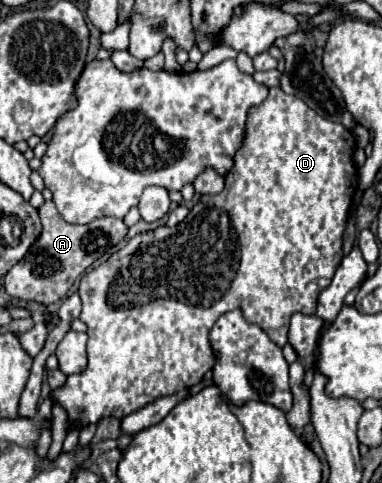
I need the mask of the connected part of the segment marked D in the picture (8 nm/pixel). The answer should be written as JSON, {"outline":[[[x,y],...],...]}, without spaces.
{"outline":[[[280,86],[270,88],[268,98],[262,104],[258,104],[256,108],[248,110],[242,146],[234,154],[234,164],[226,176],[224,190],[216,196],[202,196],[194,204],[194,208],[186,216],[186,220],[182,220],[178,226],[174,226],[174,228],[160,226],[152,232],[144,232],[144,234],[134,236],[124,248],[120,248],[116,254],[112,254],[104,264],[96,266],[94,270],[90,270],[88,274],[82,276],[80,286],[78,286],[78,294],[82,300],[80,320],[88,326],[88,368],[82,374],[68,376],[68,380],[62,388],[52,390],[52,400],[56,400],[58,404],[62,404],[66,408],[70,422],[80,420],[84,426],[90,422],[98,422],[104,416],[122,418],[122,416],[128,416],[128,414],[140,410],[142,406],[146,406],[148,402],[152,402],[160,396],[170,396],[186,386],[198,384],[202,380],[202,376],[208,370],[212,370],[212,364],[216,362],[212,346],[208,344],[208,332],[214,326],[214,322],[218,320],[218,316],[222,316],[228,310],[240,308],[244,318],[250,324],[260,326],[270,336],[272,342],[276,342],[278,346],[284,346],[288,342],[290,316],[296,312],[302,312],[302,314],[316,312],[318,294],[332,282],[332,276],[344,258],[342,234],[346,228],[348,210],[352,206],[354,186],[358,188],[358,168],[354,166],[354,160],[352,160],[354,150],[356,150],[356,138],[348,128],[314,114],[314,110],[308,108],[304,100],[286,94]]]}

